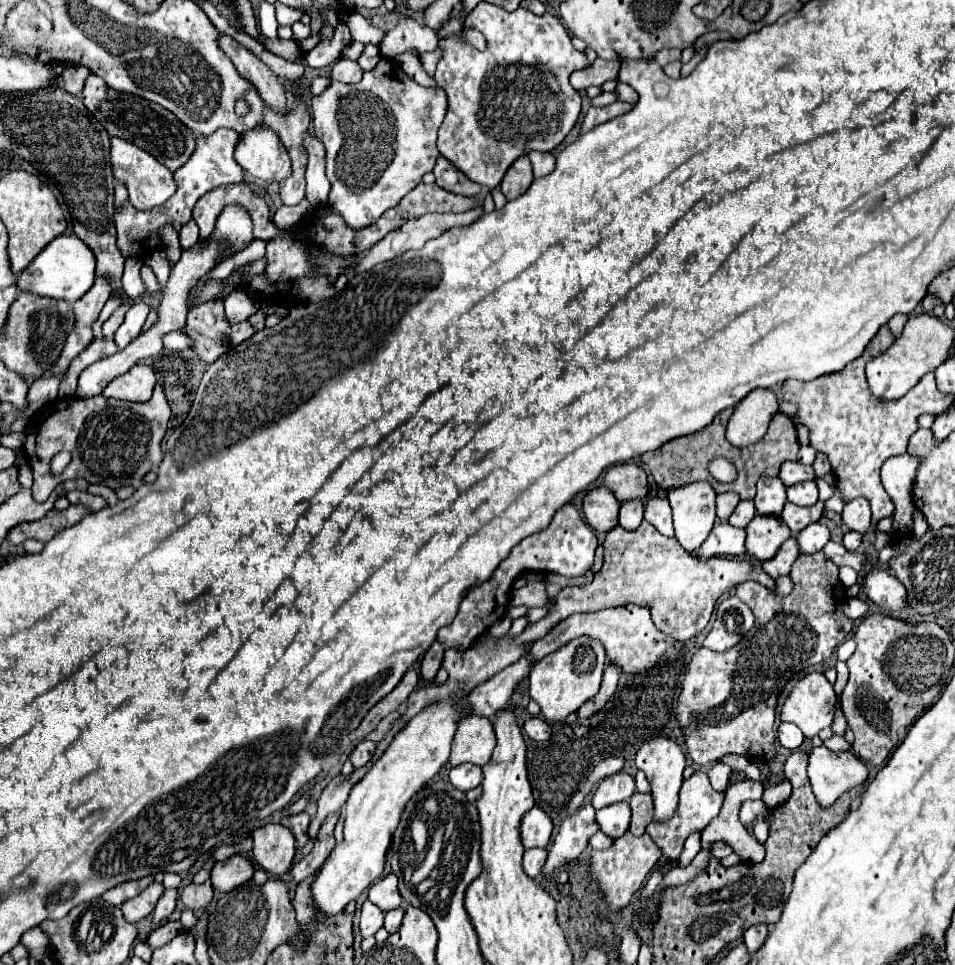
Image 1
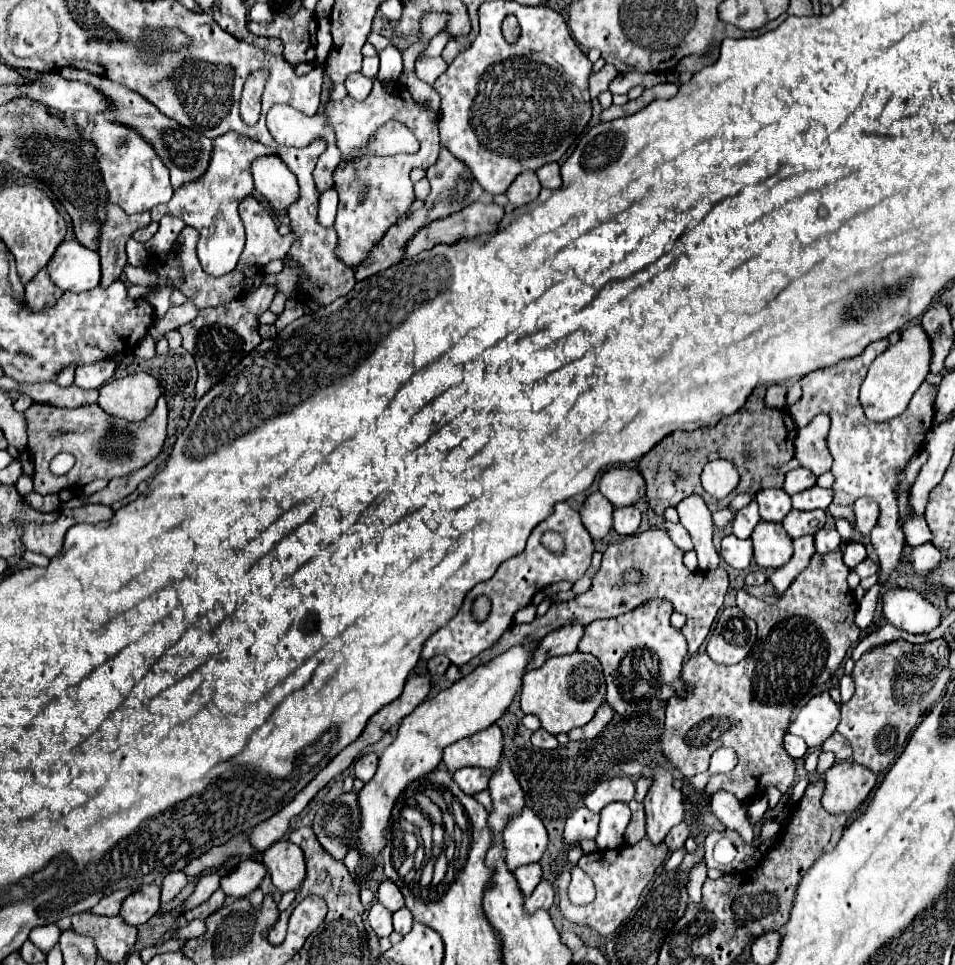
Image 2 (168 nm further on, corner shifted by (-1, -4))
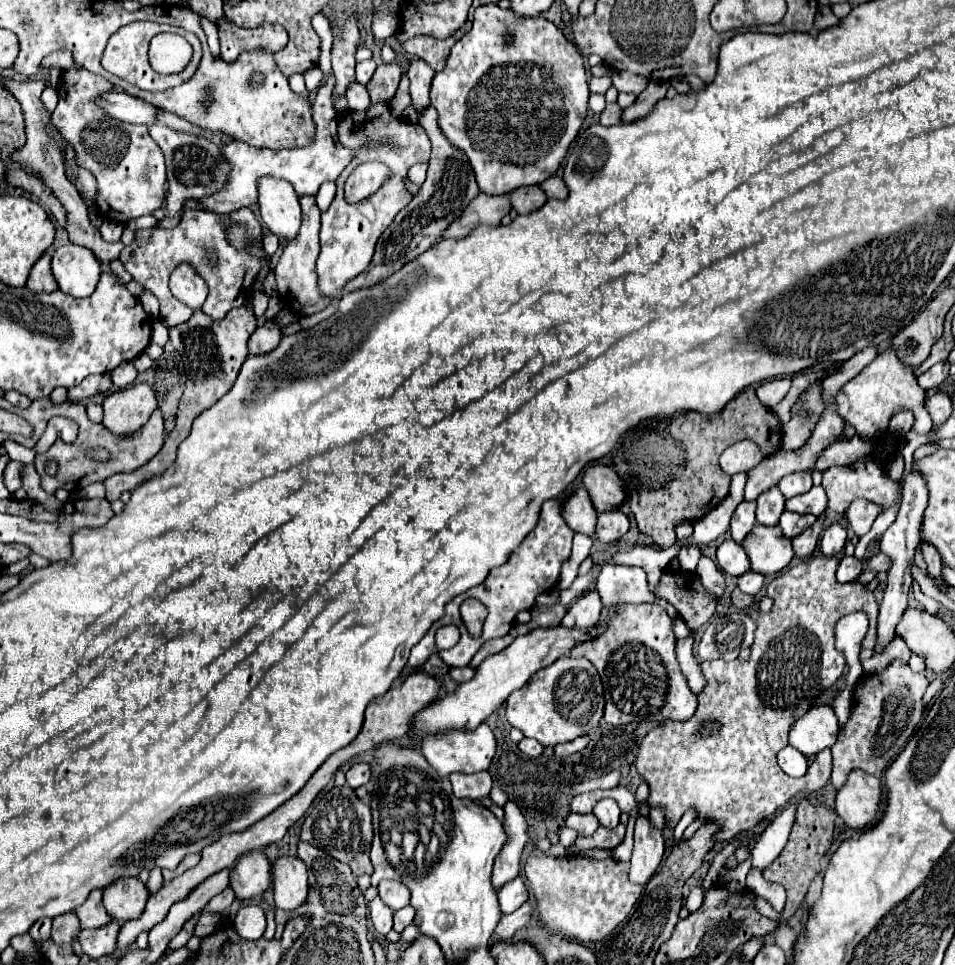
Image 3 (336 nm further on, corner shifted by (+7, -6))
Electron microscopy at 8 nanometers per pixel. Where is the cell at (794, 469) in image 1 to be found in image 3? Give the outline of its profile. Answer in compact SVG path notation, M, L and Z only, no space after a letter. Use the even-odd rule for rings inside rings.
M803 472L803 474L789 474L779 482L779 490L783 492L785 498L793 498L797 494L805 494L809 492L813 486L811 482L811 474Z

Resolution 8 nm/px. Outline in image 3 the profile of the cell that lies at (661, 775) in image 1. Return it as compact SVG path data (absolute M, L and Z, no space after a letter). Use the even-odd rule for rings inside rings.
M639 816L635 824L635 844L631 856L629 880L635 884L647 884L647 880L657 872L665 852L663 830L657 830L649 818Z

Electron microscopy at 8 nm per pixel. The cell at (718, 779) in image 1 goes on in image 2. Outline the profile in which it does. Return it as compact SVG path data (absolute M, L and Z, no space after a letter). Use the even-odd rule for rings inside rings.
M717 790L709 798L709 806L711 806L711 812L727 828L737 830L745 842L753 840L753 828L751 828L751 824L747 820L747 812L741 810L741 804L739 804L739 800L733 794L729 794L725 790Z

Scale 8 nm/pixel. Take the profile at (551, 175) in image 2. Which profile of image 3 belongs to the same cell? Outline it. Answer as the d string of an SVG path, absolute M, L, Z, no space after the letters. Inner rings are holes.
M551 176L549 180L545 180L545 182L541 184L541 188L545 190L545 194L547 194L549 198L555 198L555 200L565 200L567 194L569 194L565 182L563 182L559 176Z

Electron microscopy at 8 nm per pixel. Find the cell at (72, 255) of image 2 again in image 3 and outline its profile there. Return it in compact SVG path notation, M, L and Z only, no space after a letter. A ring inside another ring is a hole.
M75 244L61 246L55 250L51 266L59 282L59 290L75 298L87 298L95 292L101 266L89 248Z

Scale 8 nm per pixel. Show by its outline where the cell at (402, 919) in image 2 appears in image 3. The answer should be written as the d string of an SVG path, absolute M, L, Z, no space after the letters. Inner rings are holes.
M405 906L405 908L401 908L401 910L397 910L395 914L393 914L393 922L395 922L395 926L393 926L393 930L397 930L397 932L403 932L411 922L413 922L413 918L415 918L415 908L411 908L411 906Z

